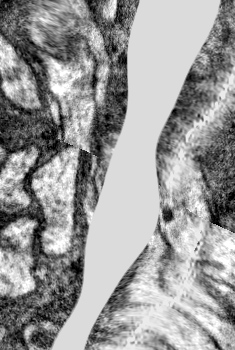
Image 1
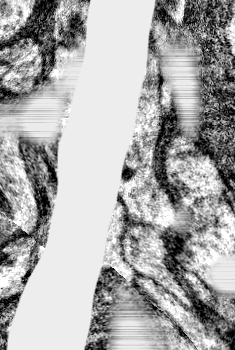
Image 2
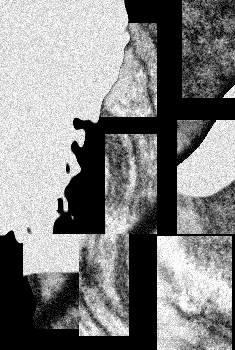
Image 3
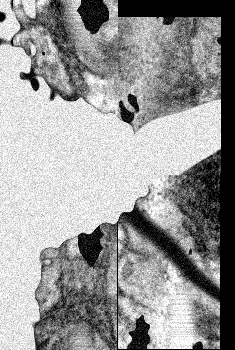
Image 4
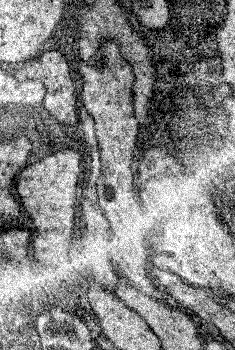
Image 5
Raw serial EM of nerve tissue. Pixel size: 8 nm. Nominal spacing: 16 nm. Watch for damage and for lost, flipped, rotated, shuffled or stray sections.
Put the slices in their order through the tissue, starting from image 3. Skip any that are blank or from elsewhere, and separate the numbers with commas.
3, 5, 1, 2, 4

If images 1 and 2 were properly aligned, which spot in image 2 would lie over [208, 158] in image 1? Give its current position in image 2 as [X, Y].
[220, 153]

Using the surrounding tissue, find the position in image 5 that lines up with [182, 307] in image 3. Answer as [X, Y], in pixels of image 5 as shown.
[185, 276]

